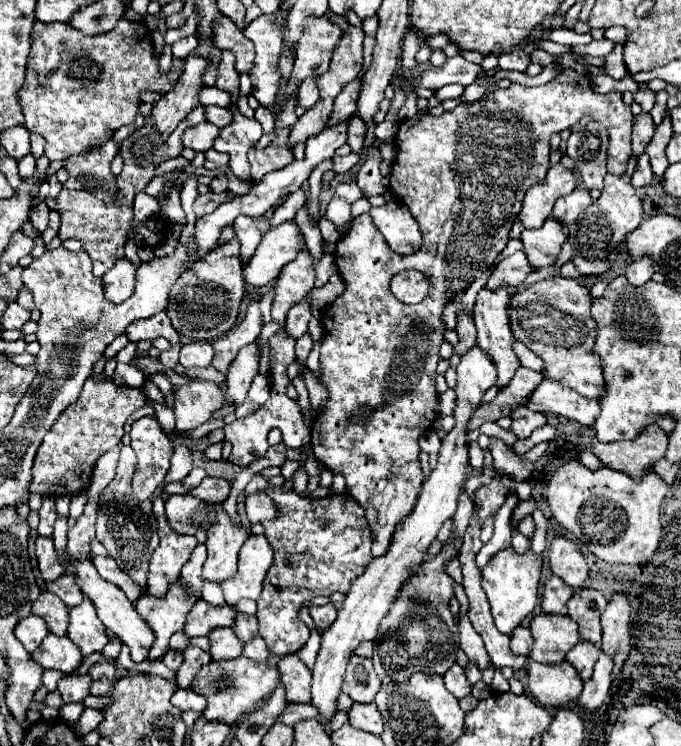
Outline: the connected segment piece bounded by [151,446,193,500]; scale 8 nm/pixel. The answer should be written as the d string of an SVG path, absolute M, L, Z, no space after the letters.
M177 446L177 448L175 448L175 454L173 454L173 460L171 460L171 468L169 468L169 472L167 472L167 476L165 476L163 484L161 484L161 486L151 494L151 500L155 500L157 496L161 496L161 492L163 492L163 486L165 486L165 484L183 480L183 478L191 472L191 468L193 468L191 452L189 452L187 448L183 448L183 446Z

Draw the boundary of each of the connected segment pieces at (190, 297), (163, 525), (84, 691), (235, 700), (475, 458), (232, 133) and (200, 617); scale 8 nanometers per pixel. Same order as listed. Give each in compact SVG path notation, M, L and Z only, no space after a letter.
M237 238L225 242L223 246L217 246L197 268L191 268L173 284L169 308L165 310L181 334L183 342L213 342L225 332L231 330L231 326L237 320L239 304L245 296L245 280L241 276L241 258L239 258L239 244Z
M157 498L153 502L155 520L159 522L159 546L155 548L151 560L149 560L149 572L147 572L147 594L151 596L163 596L167 592L167 586L179 578L183 564L189 560L191 552L197 546L195 536L179 534L175 532L165 516L163 498Z
M77 674L77 676L63 676L59 680L59 694L63 702L81 702L85 696L89 696L89 686L91 686L91 676Z
M269 654L267 662L253 662L245 656L239 656L237 660L213 660L205 668L201 668L201 672L193 680L193 690L207 698L207 708L203 710L205 720L217 720L233 726L241 714L265 700L277 686L277 660L279 656L273 654Z
M471 442L469 446L469 464L471 468L477 468L477 470L483 466L483 450L477 442Z
M231 108L231 112L233 112L233 122L225 130L221 130L221 136L215 140L213 148L217 152L227 152L231 156L229 166L233 174L243 182L249 182L251 174L249 174L247 152L259 142L263 130L257 120L241 116L237 108Z
M199 600L187 616L185 634L187 636L207 636L211 630L221 626L233 626L237 618L237 610L229 604L211 606L205 600Z

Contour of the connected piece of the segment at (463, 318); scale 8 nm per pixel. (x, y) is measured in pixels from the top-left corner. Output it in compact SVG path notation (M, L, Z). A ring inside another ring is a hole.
M459 314L457 316L457 336L459 336L459 342L455 346L455 354L463 356L469 348L475 346L475 324L473 324L473 318L469 314Z

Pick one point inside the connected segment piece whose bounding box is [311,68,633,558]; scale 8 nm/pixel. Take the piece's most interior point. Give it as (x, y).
(463, 175)

